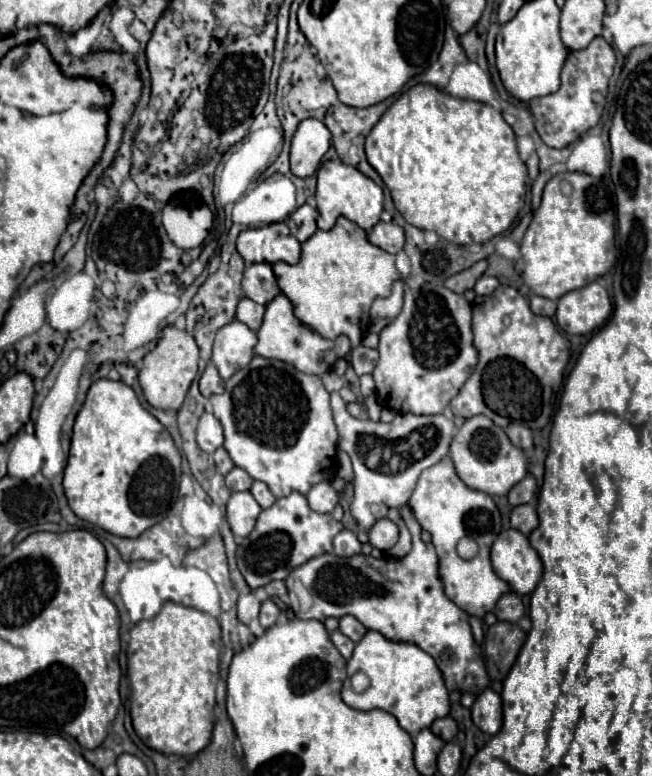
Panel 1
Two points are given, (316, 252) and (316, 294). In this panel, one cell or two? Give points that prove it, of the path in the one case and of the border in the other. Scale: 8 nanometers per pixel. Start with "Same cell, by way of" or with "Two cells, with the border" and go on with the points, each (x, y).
Same cell, by way of (307, 273)

